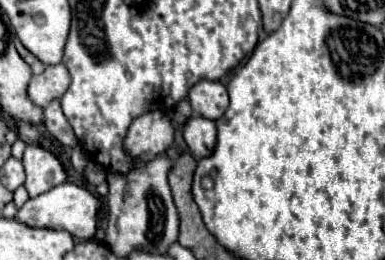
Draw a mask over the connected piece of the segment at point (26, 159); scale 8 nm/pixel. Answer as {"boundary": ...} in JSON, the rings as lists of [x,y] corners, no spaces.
{"boundary":[[[31,144],[25,148],[23,154],[23,166],[25,166],[25,188],[31,198],[51,190],[51,186],[63,184],[67,180],[67,174],[61,166],[61,162],[47,150],[43,150],[37,144]]]}

